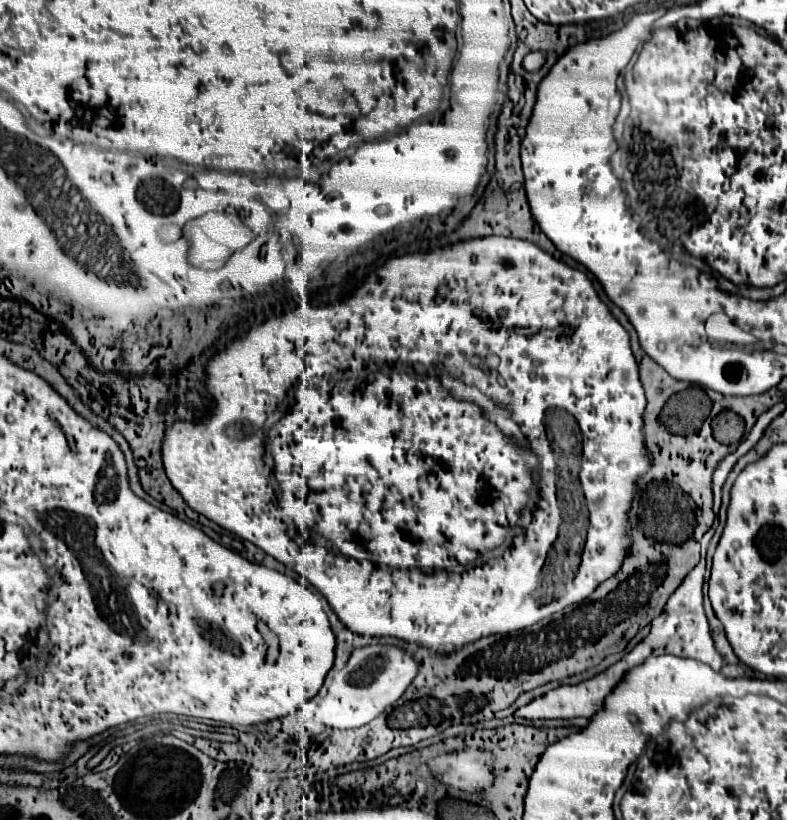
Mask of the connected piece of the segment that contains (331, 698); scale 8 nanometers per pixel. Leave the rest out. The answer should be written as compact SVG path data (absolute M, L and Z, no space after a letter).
M369 645L353 651L347 665L333 677L325 699L315 709L315 721L333 729L357 729L379 717L407 689L417 673L417 663L407 653L389 645Z

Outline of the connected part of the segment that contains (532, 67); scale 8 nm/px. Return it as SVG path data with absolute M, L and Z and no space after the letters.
M535 51L523 59L523 69L525 71L537 71L543 67L543 63L545 63L545 55L541 51Z

